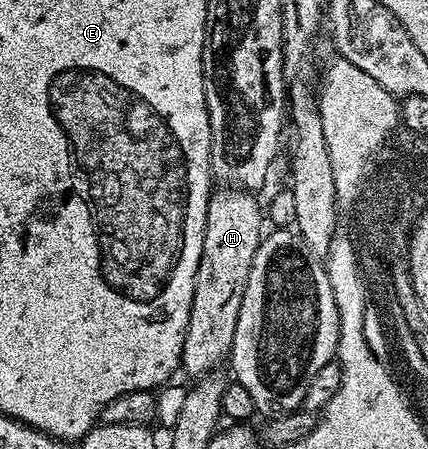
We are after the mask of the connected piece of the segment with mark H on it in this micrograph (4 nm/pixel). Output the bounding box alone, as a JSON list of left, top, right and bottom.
[181,189,265,377]

